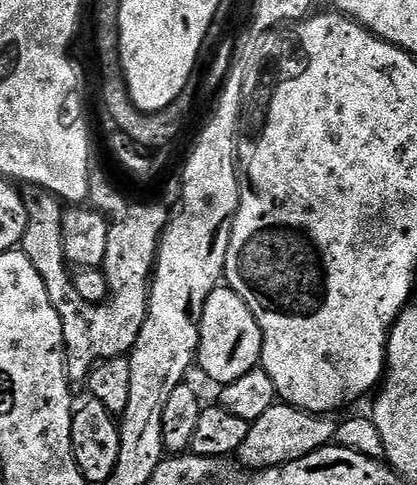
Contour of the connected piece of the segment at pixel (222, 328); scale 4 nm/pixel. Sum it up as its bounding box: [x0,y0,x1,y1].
[197,287,261,387]

